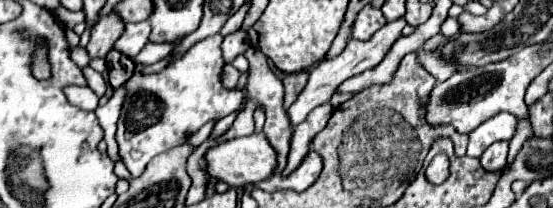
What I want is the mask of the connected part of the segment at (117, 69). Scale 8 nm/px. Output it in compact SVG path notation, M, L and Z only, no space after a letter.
M111 49L107 53L105 61L107 61L107 71L109 71L109 83L111 83L113 89L123 85L123 81L127 81L127 77L131 77L131 69L135 67L129 57L121 55L115 49Z

